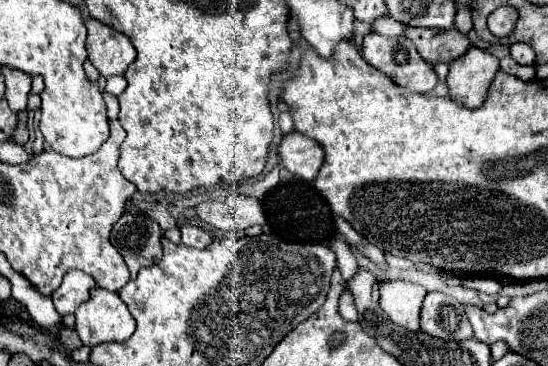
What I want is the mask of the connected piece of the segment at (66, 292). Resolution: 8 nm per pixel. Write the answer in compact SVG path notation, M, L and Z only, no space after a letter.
M80 270L66 272L60 288L52 294L52 302L60 316L72 314L84 300L88 300L90 290L96 286L92 276L86 276Z

